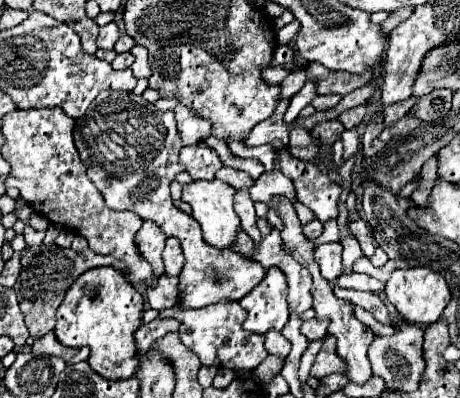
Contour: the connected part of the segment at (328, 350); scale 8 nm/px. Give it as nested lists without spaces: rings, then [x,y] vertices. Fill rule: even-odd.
[[[327,337],[321,351],[317,353],[317,359],[311,367],[311,375],[313,377],[327,377],[331,373],[345,373],[347,371],[347,363],[337,355],[335,351],[335,337]]]

